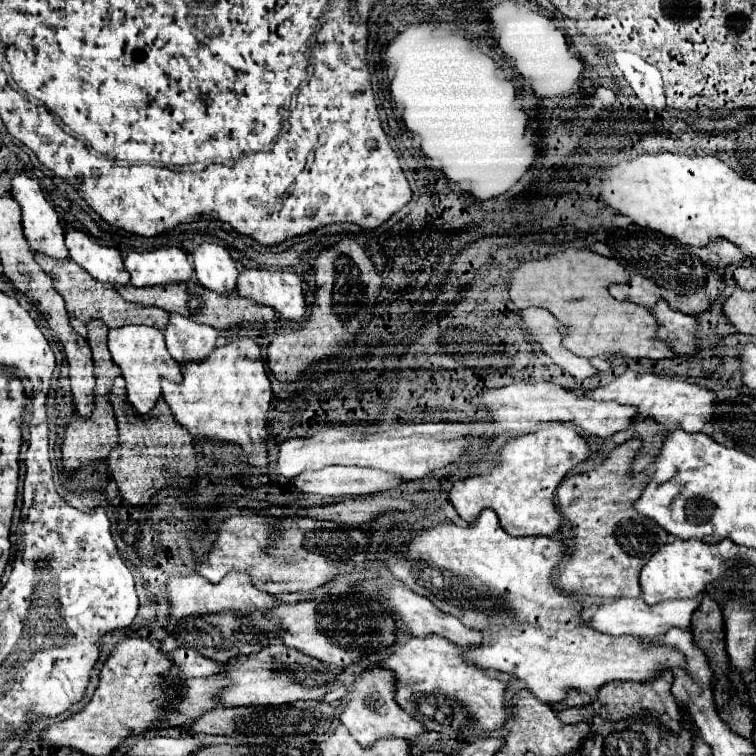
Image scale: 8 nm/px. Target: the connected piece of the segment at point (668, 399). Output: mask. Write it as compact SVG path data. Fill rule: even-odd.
M629 370L605 386L597 386L593 390L583 392L583 396L593 400L613 400L625 406L633 406L639 412L639 416L653 418L657 424L661 424L667 430L681 426L685 432L701 432L703 424L711 420L711 414L713 414L711 406L715 402L715 392L705 390L697 384L659 378L655 374L637 374Z

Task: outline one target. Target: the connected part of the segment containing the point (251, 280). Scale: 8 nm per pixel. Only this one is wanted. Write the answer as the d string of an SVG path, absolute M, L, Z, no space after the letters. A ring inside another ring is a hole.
M239 270L237 292L259 304L273 306L287 320L299 322L305 316L301 278L291 270Z

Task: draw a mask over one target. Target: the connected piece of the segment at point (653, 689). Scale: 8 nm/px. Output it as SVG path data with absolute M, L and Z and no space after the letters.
M671 670L661 672L659 676L655 676L653 680L645 682L645 684L635 684L635 682L611 682L605 684L605 688L599 688L599 692L593 696L591 702L583 704L583 706L573 706L573 708L563 708L559 712L559 720L563 720L565 724L571 722L591 722L591 718L595 714L607 718L607 720L623 720L623 716L637 716L639 712L649 712L653 716L657 716L667 728L671 728L673 732L679 732L679 720L681 720L681 710L675 704L673 696L671 696L671 684L673 684L673 674Z

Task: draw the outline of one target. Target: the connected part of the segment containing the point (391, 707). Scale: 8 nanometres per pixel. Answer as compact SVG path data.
M375 668L375 670L363 670L359 674L359 680L353 682L345 696L345 704L337 710L339 720L345 724L345 728L351 732L351 736L363 744L365 748L371 746L379 738L413 738L421 734L425 728L415 718L411 718L407 712L403 712L397 702L393 700L393 676L389 670Z

